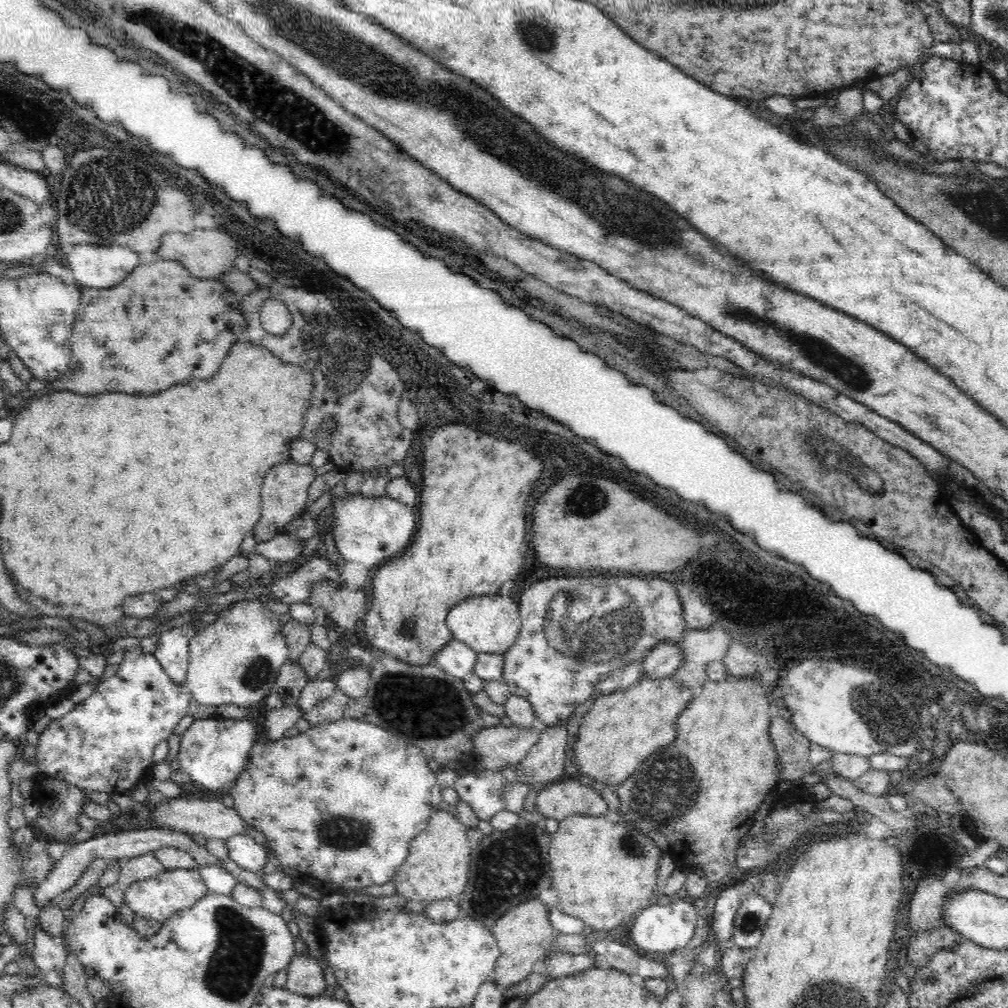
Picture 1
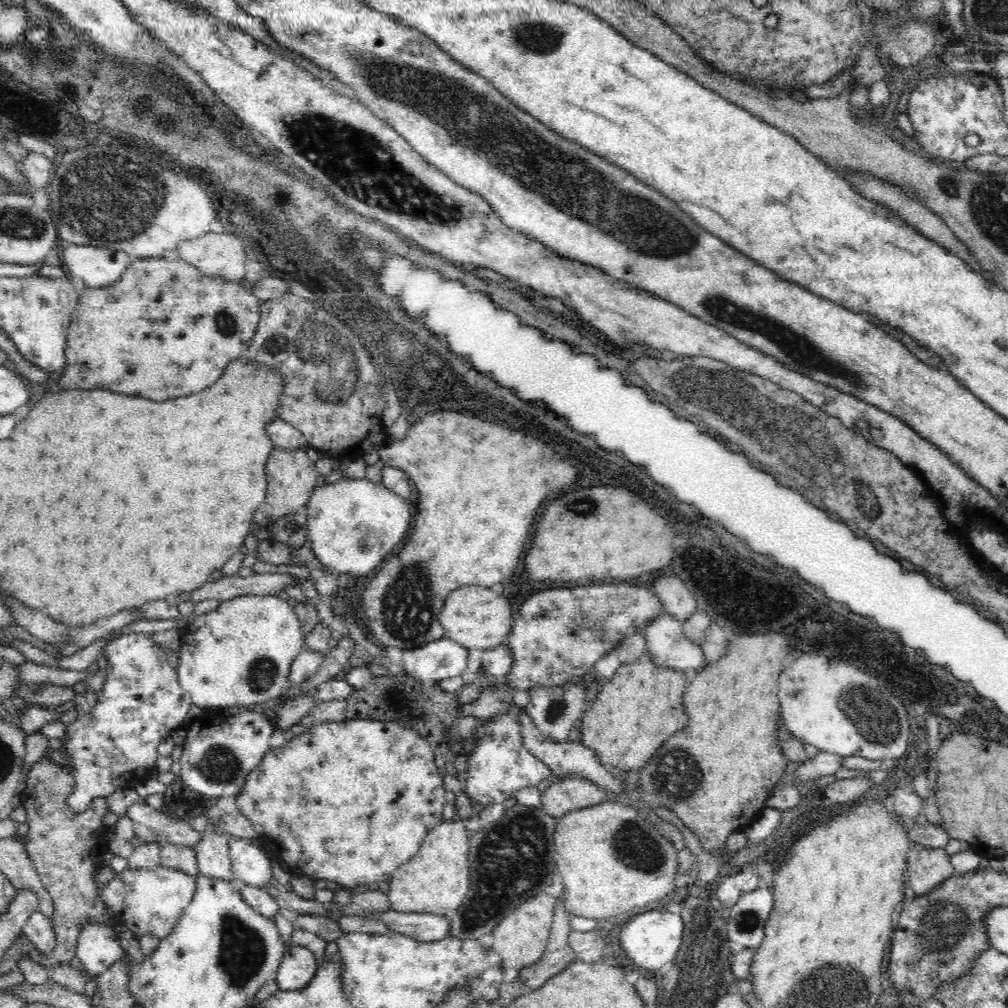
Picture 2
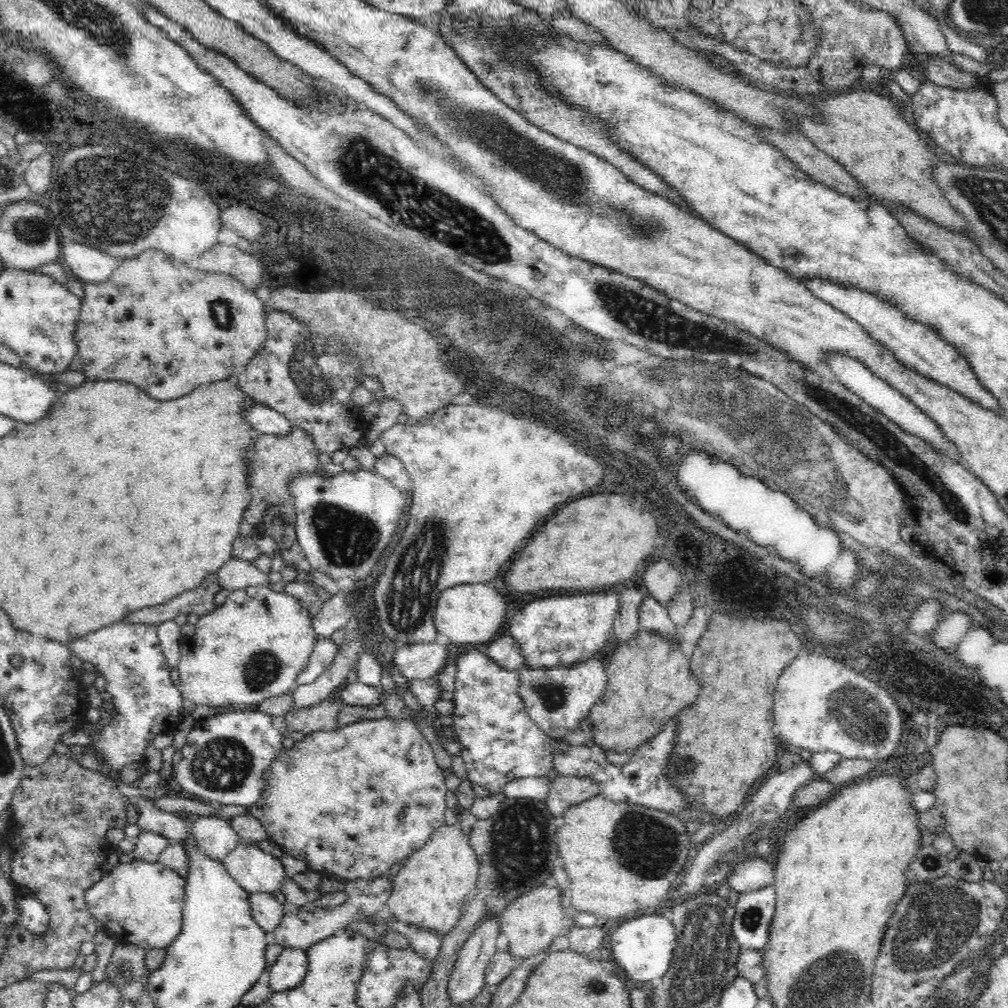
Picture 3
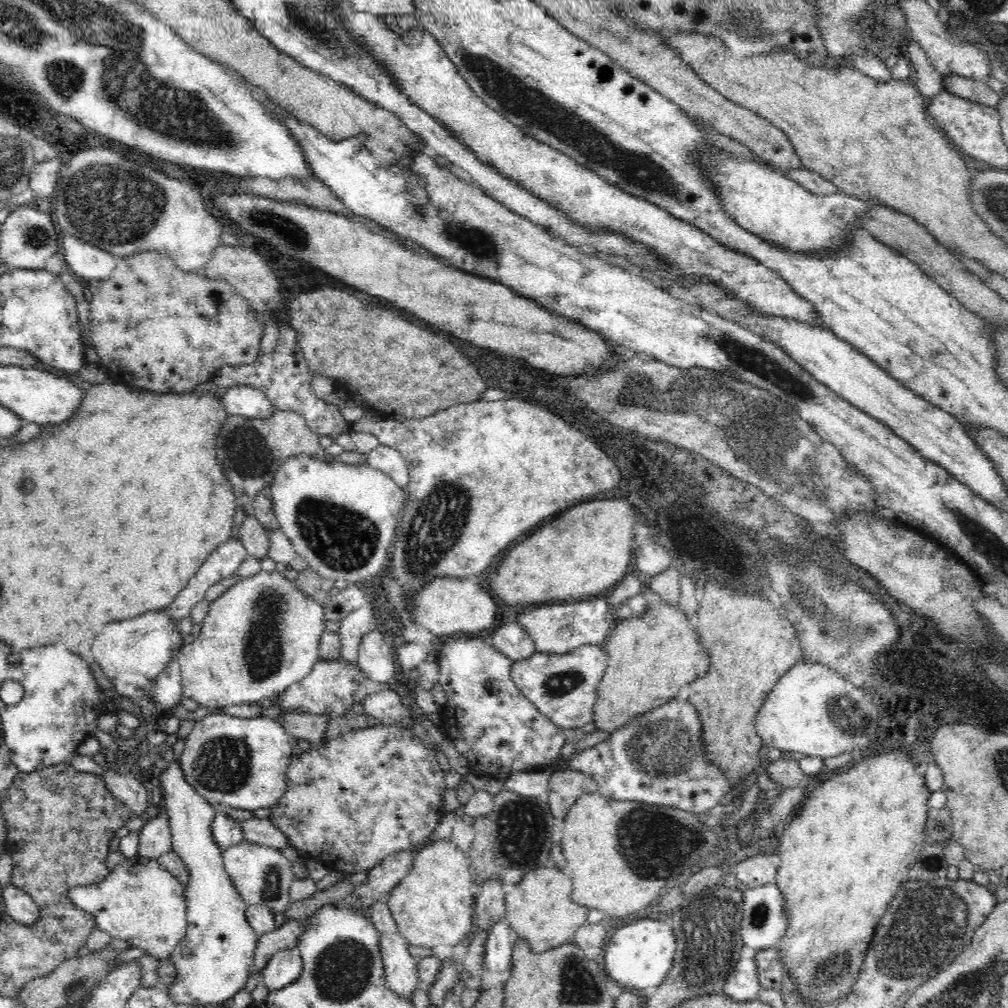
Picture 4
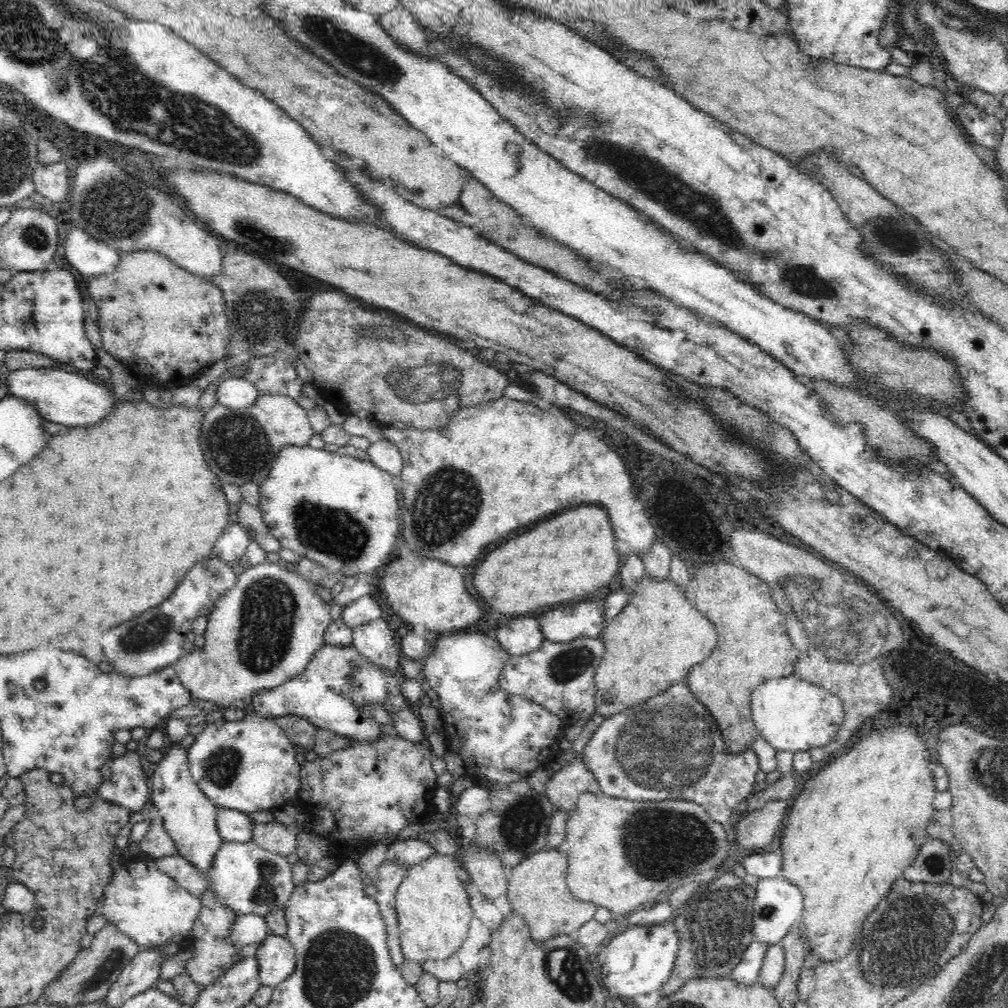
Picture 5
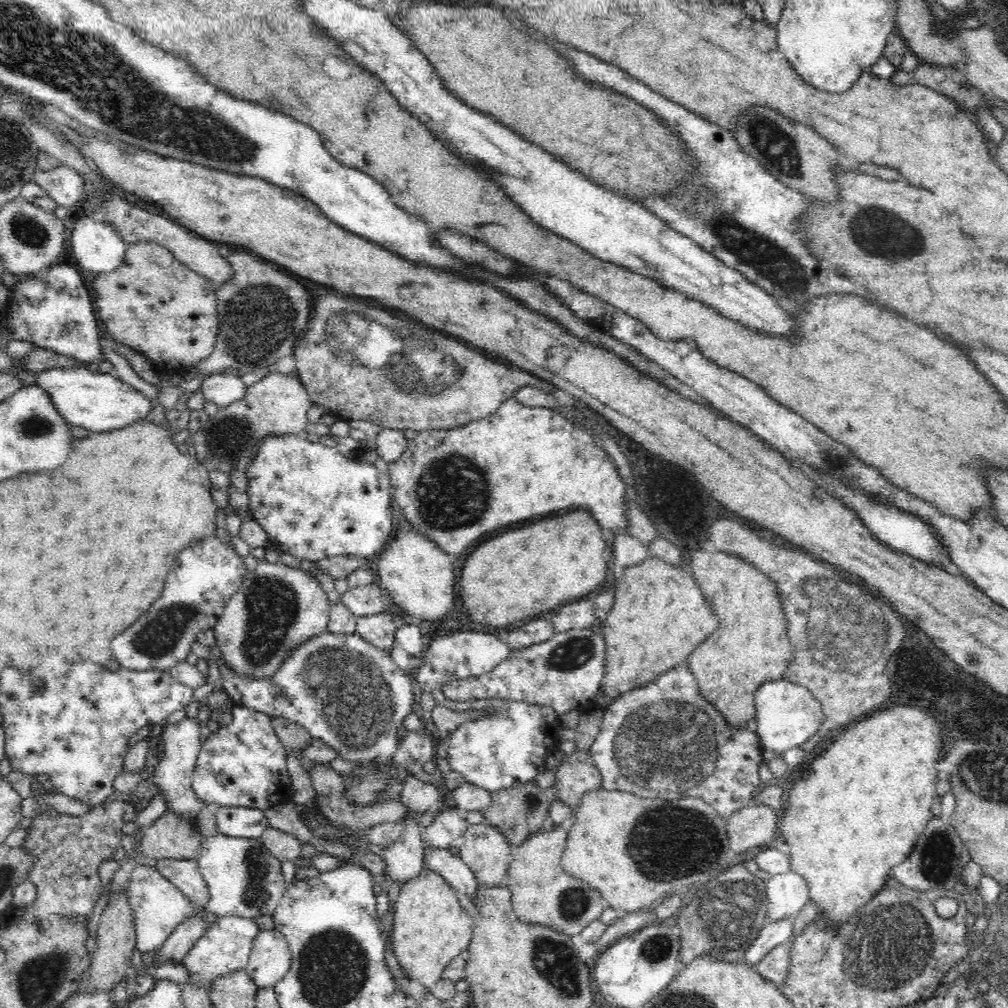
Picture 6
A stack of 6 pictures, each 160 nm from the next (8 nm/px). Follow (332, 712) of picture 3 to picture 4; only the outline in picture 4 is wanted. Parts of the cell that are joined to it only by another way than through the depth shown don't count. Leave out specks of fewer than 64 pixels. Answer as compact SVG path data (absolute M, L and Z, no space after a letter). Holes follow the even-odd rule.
M286 711L276 720L293 740L302 738L302 740L308 740L311 744L318 744L325 737L328 724L332 718L328 717L328 715Z

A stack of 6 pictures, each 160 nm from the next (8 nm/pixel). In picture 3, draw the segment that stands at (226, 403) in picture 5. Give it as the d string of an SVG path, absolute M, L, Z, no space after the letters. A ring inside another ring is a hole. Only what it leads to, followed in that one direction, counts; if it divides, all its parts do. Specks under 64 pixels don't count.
M248 397L252 408L248 408L242 413L244 420L255 428L258 433L287 435L293 428L293 424L278 411L263 406L254 399Z

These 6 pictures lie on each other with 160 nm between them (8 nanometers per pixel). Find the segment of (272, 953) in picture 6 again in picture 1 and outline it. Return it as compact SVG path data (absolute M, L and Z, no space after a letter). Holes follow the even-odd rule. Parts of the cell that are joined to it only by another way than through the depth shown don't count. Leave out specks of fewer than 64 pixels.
M295 953L287 966L285 988L299 995L316 996L330 992L331 988L324 981L324 973L319 963L311 955Z

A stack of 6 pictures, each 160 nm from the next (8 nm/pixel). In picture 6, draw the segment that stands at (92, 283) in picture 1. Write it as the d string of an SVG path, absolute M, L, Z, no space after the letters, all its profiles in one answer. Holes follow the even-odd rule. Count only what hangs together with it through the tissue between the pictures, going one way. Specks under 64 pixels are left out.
M88 216L76 220L72 230L72 261L94 276L120 268L126 257L127 243L118 229Z

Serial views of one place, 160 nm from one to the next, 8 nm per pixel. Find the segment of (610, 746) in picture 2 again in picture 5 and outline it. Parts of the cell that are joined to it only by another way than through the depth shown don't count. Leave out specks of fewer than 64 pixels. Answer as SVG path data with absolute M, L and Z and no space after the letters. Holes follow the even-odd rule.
M648 573L637 582L634 590L630 591L628 603L599 636L605 645L605 654L595 676L596 702L595 713L608 718L633 704L643 703L645 700L660 694L674 684L682 683L684 676L688 676L690 668L710 656L716 644L716 628L706 620L705 616L689 601L683 588L670 578L657 580Z

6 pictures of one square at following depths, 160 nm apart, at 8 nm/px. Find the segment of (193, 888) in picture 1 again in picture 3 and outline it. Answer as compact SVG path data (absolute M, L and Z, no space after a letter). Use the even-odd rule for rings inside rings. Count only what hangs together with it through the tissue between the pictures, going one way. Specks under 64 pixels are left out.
M136 859L133 862L119 863L111 872L106 872L96 884L88 888L84 898L90 914L100 923L100 929L106 930L118 943L135 944L145 951L150 948L166 949L182 932L185 879L161 863Z

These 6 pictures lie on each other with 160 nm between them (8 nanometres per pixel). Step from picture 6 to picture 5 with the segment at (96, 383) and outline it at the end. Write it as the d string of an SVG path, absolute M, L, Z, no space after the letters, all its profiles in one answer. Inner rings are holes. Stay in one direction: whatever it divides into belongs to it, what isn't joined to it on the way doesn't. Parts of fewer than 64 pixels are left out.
M22 368L10 371L6 384L8 394L32 403L44 420L61 424L64 429L98 424L98 420L104 420L114 410L118 400L108 382L96 384L84 376L62 369Z

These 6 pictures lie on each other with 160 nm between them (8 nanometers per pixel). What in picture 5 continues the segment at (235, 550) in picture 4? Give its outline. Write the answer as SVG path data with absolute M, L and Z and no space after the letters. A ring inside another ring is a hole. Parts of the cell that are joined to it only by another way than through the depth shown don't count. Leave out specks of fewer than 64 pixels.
M228 523L225 531L215 542L212 557L218 557L220 561L233 566L246 554L250 539L246 529L240 523Z

